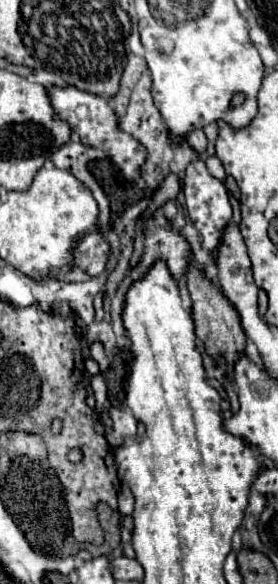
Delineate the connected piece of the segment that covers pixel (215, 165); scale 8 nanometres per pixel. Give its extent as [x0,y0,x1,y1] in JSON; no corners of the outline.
[206,155,226,181]

